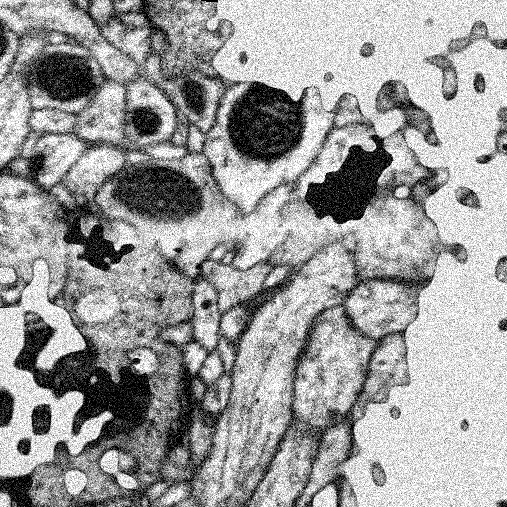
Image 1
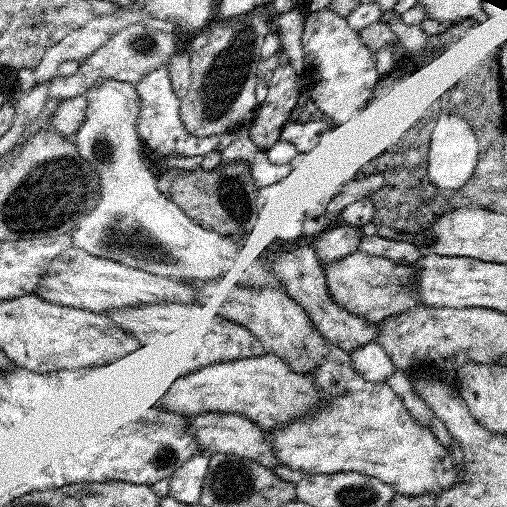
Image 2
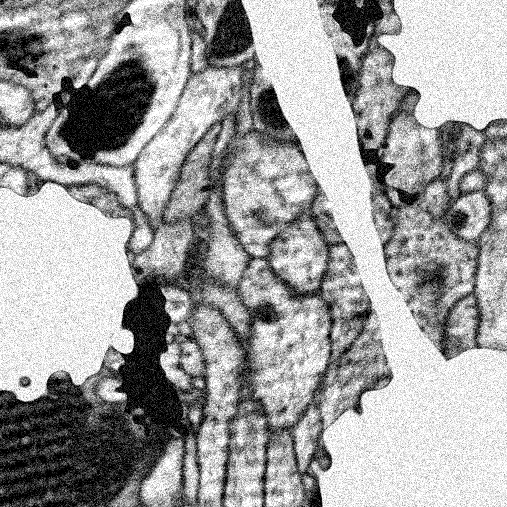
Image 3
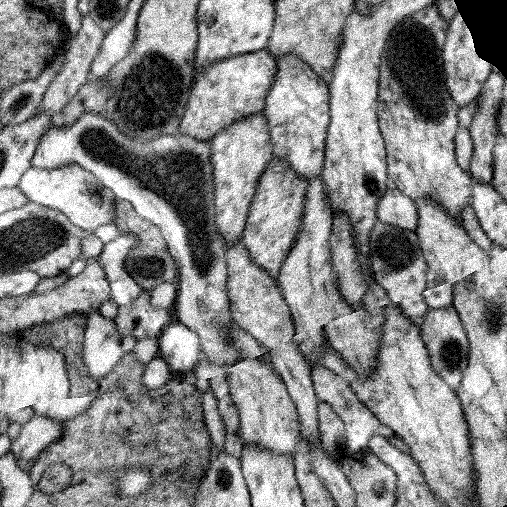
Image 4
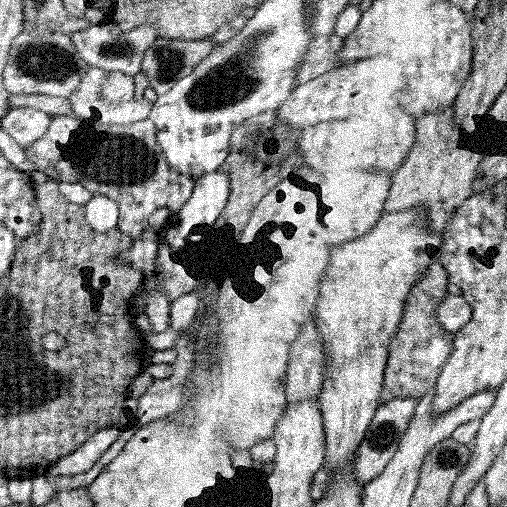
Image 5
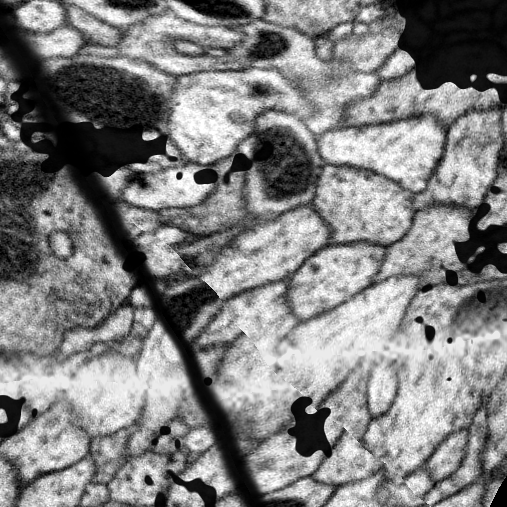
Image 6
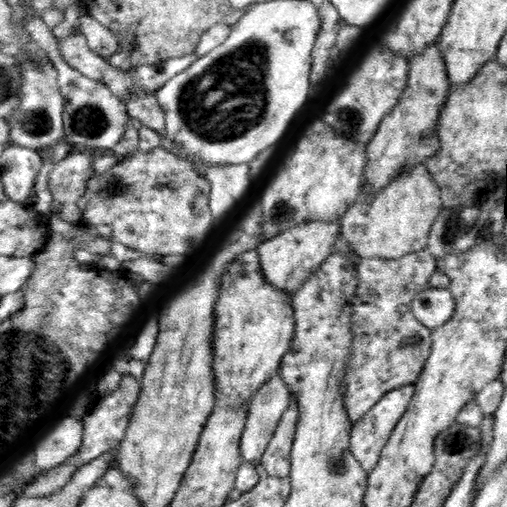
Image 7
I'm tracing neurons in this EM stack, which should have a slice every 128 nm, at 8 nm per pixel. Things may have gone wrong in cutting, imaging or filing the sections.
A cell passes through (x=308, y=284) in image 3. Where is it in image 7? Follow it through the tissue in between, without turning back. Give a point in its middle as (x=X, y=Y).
(x=288, y=260)

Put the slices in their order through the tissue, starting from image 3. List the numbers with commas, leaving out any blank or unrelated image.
3, 7, 1, 5, 6, 4, 2

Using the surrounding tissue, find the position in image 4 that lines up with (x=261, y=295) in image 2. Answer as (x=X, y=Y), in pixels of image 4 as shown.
(x=220, y=273)

